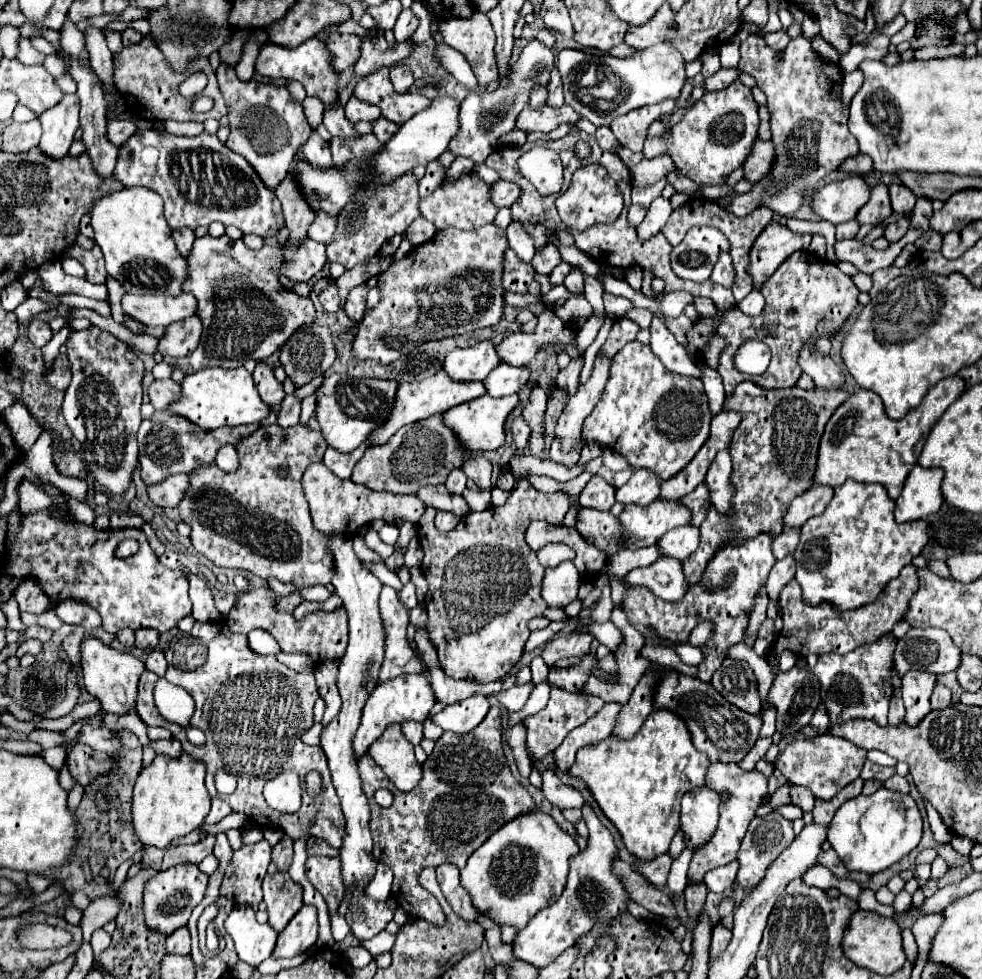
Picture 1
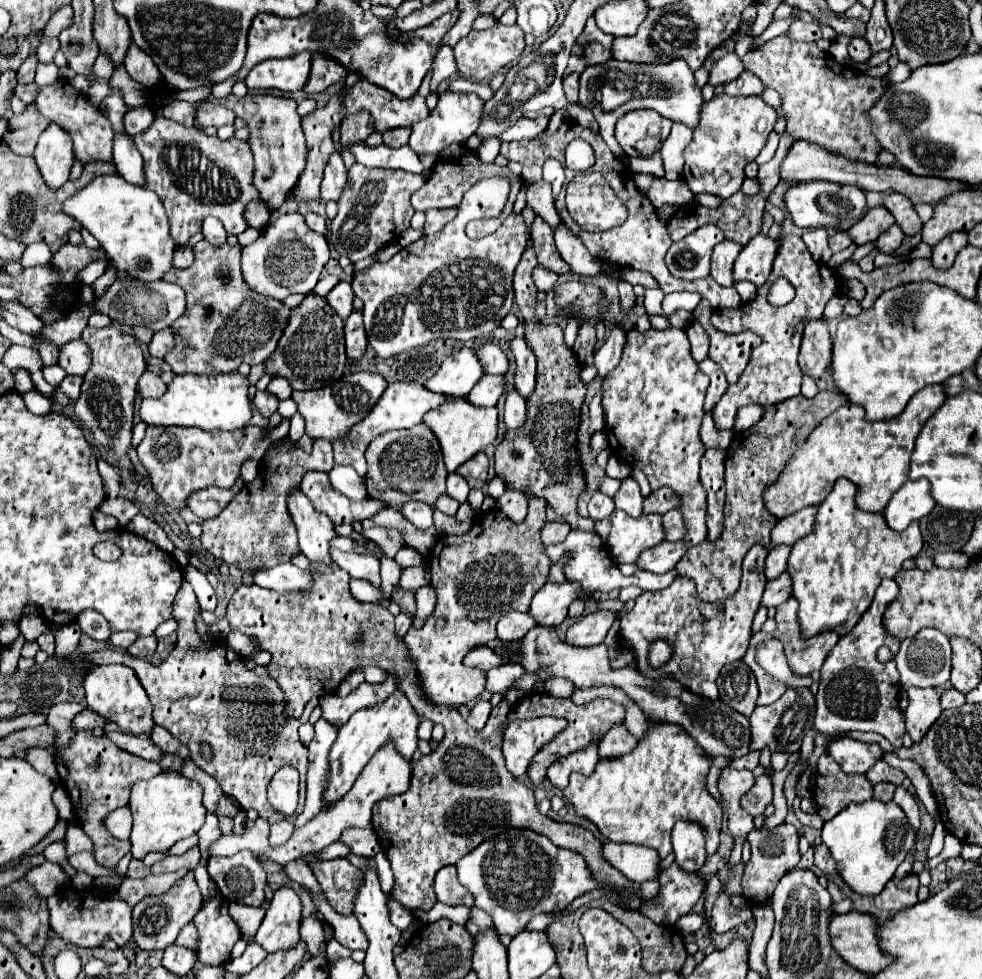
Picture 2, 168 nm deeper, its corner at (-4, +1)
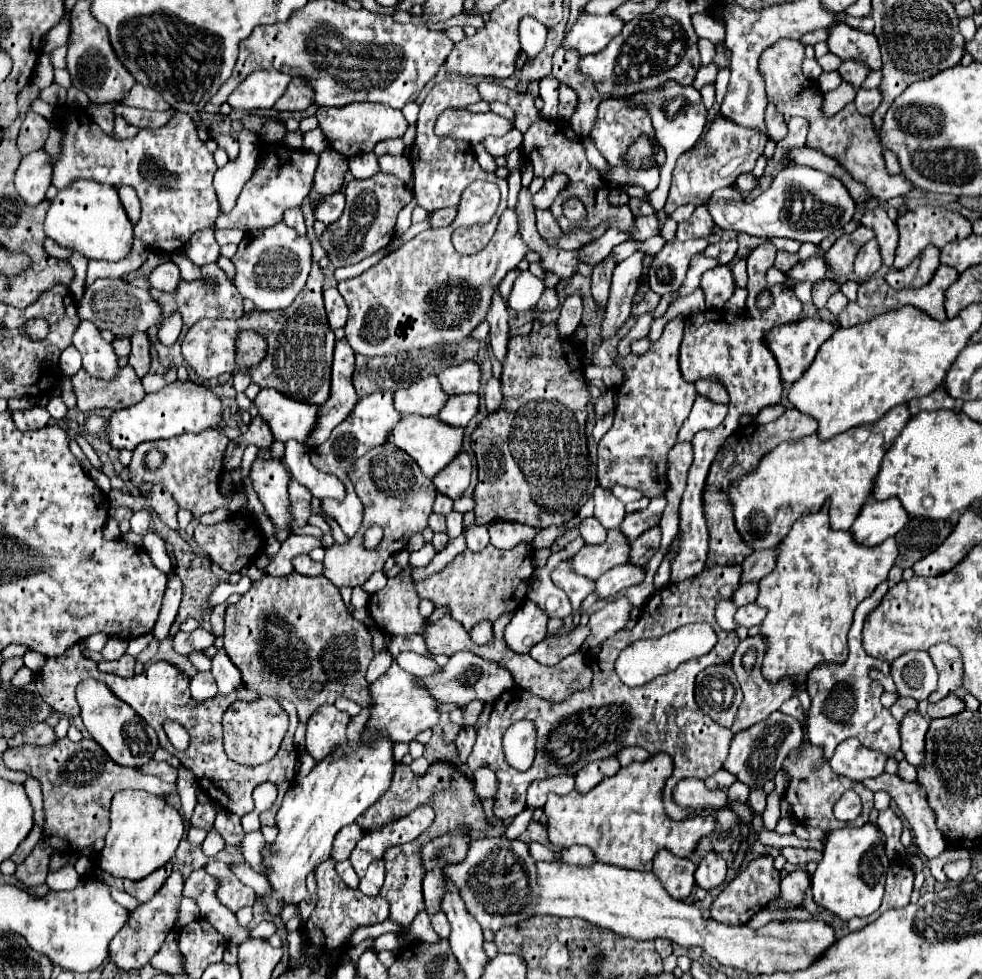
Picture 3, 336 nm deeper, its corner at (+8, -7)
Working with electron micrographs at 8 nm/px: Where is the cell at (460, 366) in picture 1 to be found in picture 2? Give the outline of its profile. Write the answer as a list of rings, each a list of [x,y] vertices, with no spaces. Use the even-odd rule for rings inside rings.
[[[465,347],[453,351],[453,355],[443,361],[439,371],[425,383],[425,389],[449,397],[465,397],[479,377],[483,377],[483,367],[479,367],[473,349]]]

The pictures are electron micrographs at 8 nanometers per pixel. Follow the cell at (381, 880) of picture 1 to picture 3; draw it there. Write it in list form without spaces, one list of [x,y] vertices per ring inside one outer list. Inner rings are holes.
[[[373,861],[373,863],[369,865],[365,877],[361,879],[359,889],[361,889],[365,895],[377,895],[377,893],[379,893],[381,885],[383,885],[383,875],[385,875],[381,863],[383,863],[383,861]]]

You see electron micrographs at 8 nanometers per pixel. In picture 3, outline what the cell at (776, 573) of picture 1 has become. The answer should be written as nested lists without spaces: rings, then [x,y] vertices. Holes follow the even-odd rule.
[[[747,603],[747,607],[737,609],[735,619],[743,627],[753,627],[753,625],[761,625],[765,615],[767,615],[767,611],[763,611],[763,607],[759,607],[757,603]]]

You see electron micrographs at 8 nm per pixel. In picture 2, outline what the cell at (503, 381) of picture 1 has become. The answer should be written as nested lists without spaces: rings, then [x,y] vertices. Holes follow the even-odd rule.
[[[483,375],[467,395],[467,401],[475,403],[477,407],[493,407],[503,393],[503,387],[503,375]]]

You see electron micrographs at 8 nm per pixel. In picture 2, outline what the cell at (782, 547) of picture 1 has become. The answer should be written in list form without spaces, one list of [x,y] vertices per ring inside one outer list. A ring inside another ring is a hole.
[[[779,547],[779,551],[771,551],[765,559],[765,577],[767,581],[777,579],[785,567],[787,567],[787,551],[791,551],[791,547]]]

